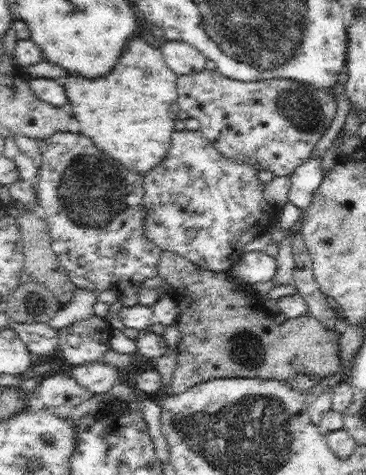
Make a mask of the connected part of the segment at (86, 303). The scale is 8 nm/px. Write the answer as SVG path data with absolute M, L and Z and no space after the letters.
M79 288L76 297L72 299L72 303L69 303L56 314L56 317L52 321L48 321L52 327L61 330L72 326L72 324L88 320L94 317L94 309L96 309L96 303L98 303L98 292L90 290L88 288Z

